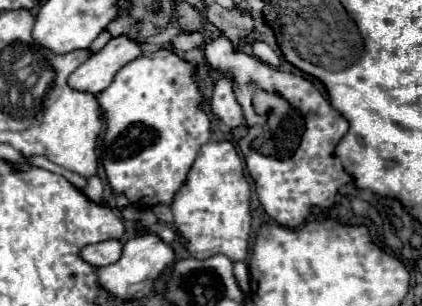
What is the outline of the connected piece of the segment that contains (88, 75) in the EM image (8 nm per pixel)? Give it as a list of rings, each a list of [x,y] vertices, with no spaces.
[[[127,34],[111,38],[99,52],[95,52],[85,64],[81,64],[71,76],[69,86],[75,90],[101,94],[117,74],[121,66],[135,60],[141,54],[141,44]]]

